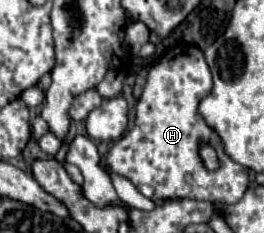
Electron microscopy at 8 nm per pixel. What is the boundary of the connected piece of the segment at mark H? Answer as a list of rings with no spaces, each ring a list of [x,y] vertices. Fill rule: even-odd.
[[[183,44],[171,48],[157,64],[151,66],[145,90],[137,102],[137,120],[129,134],[113,144],[101,164],[109,172],[129,178],[135,188],[153,202],[169,198],[195,198],[207,202],[239,202],[247,190],[247,170],[233,162],[225,152],[219,136],[197,114],[197,104],[213,88],[209,66],[197,46]],[[201,144],[215,148],[219,158],[217,170],[207,170],[201,158]]]

